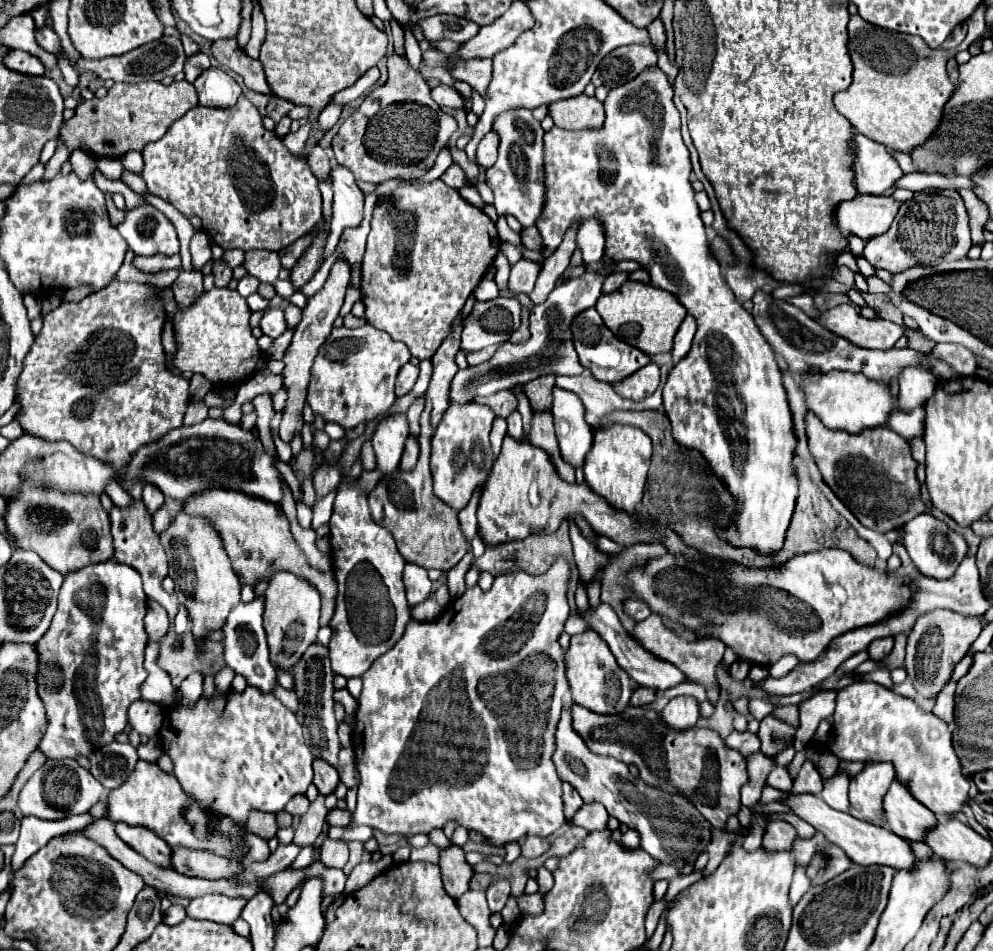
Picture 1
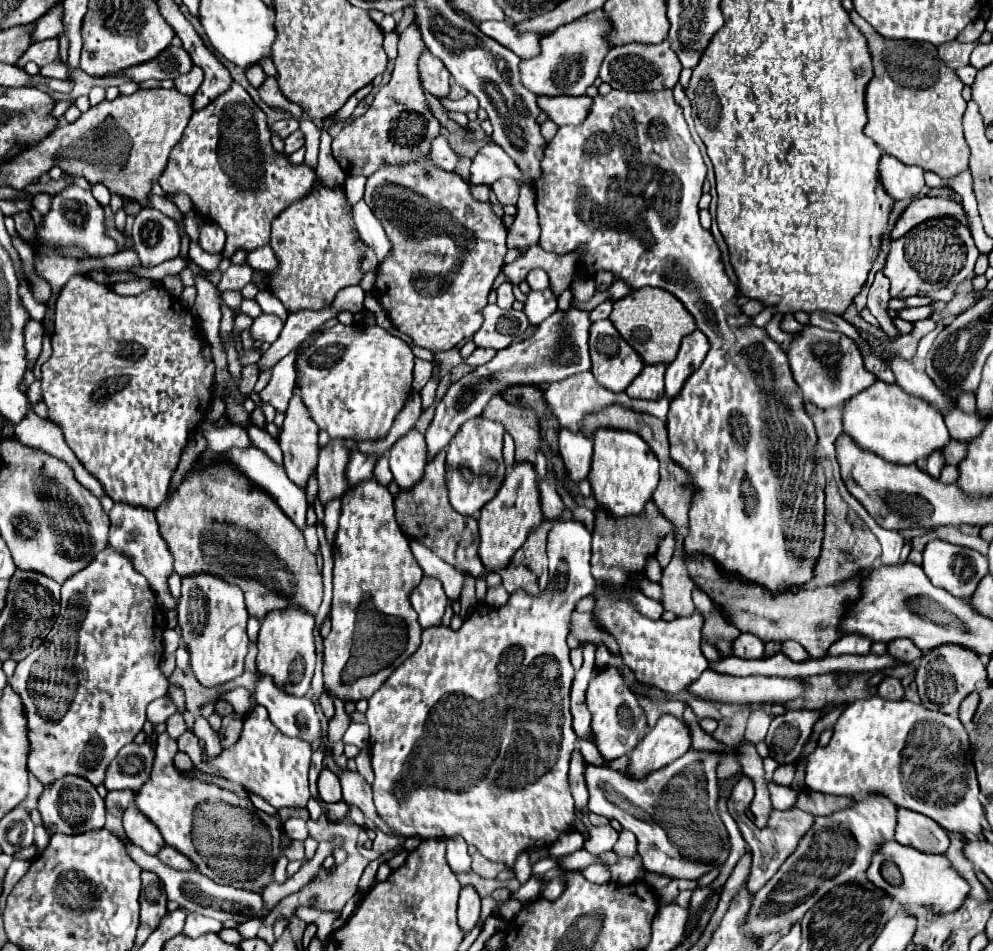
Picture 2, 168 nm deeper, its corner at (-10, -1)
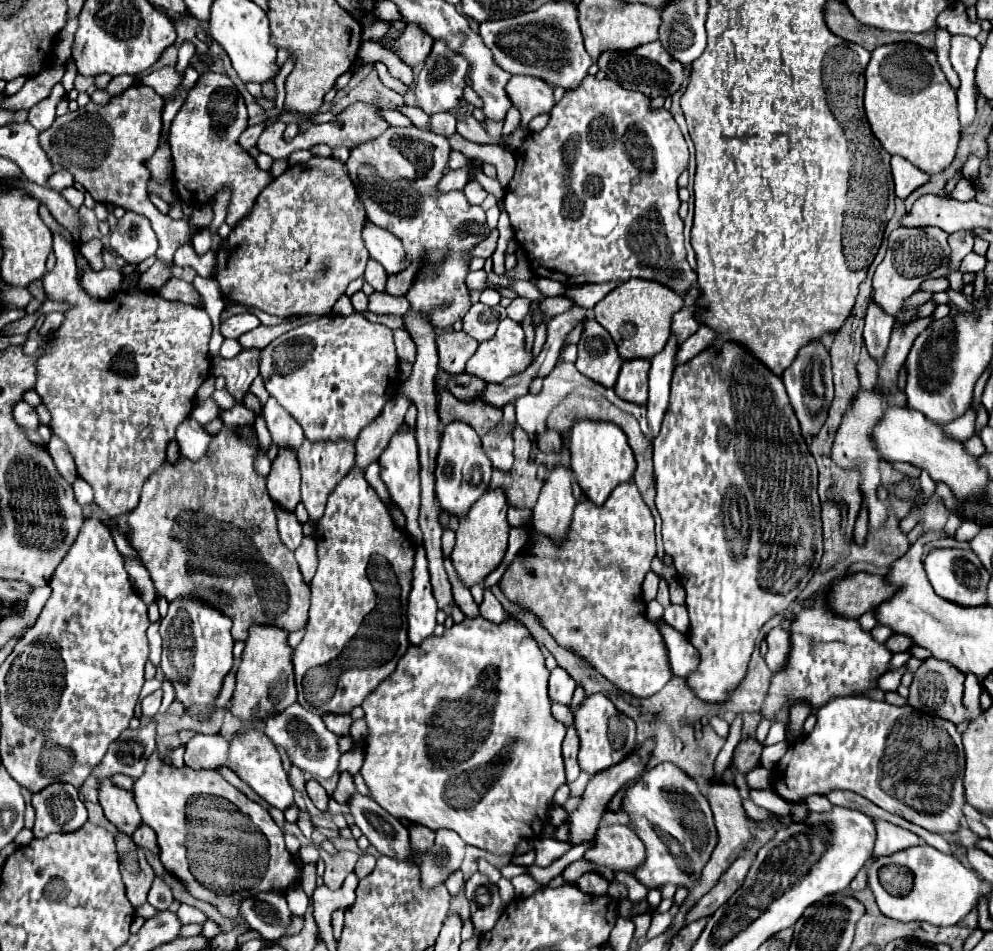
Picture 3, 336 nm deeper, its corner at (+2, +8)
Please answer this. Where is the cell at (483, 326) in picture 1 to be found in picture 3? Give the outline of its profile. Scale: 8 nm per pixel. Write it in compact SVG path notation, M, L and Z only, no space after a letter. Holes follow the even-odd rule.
M477 302L465 314L463 330L477 342L485 342L495 336L497 326L503 318L507 318L507 312L503 306L485 306Z

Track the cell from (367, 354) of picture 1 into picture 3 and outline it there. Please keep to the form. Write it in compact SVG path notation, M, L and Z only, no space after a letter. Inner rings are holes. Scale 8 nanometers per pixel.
M329 314L297 326L283 336L275 338L273 344L261 350L261 376L265 388L277 402L303 426L305 436L317 440L349 440L355 442L359 432L371 424L383 410L383 406L397 394L399 360L393 344L393 330L383 324L373 324L359 314L339 316Z

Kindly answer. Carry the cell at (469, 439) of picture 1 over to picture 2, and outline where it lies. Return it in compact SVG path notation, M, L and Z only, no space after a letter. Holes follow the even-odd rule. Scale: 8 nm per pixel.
M475 417L467 421L457 435L451 439L447 447L447 489L451 505L457 513L477 517L477 513L487 505L495 495L497 489L503 483L505 477L505 465L503 465L503 425Z

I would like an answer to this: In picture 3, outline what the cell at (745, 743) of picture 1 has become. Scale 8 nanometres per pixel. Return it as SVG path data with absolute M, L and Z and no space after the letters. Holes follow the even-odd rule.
M661 762L627 786L621 808L629 816L627 826L647 848L647 856L633 876L647 888L659 888L663 884L691 888L717 846L713 814L697 782L673 762Z

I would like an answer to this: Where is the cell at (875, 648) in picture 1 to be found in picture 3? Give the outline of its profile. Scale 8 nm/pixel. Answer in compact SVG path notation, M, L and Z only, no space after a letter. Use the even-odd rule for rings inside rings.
M893 634L893 636L889 636L889 640L885 642L885 646L891 650L891 652L907 652L909 648L911 648L911 640L907 638L907 636L903 636L903 634Z

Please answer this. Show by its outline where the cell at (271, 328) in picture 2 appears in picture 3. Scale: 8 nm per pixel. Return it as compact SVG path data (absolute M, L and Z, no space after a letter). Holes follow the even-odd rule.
M243 312L243 314L235 314L231 318L227 318L225 322L221 322L221 334L225 338L239 338L241 334L257 328L261 322L255 314L251 312Z

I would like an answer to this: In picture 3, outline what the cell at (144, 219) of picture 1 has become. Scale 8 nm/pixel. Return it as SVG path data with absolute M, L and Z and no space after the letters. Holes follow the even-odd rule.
M125 212L125 216L117 222L115 234L111 234L111 248L125 258L125 262L139 264L155 254L157 234L145 216Z

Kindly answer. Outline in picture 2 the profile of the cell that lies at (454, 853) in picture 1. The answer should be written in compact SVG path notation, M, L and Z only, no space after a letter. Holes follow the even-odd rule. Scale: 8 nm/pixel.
M463 887L459 895L459 925L465 935L469 935L479 919L481 899L473 887Z

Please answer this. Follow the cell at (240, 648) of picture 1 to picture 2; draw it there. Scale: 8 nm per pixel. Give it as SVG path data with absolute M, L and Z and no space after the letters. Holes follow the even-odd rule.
M257 677L255 699L269 713L269 719L287 737L301 737L317 743L323 737L323 723L315 713L311 699L297 699L281 691L271 677Z

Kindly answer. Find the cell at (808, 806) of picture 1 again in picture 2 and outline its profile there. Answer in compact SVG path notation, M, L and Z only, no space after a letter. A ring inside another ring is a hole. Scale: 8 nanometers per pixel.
M891 841L891 843L885 843L875 855L873 855L873 861L871 861L871 867L867 869L867 877L873 885L877 885L879 889L885 889L899 905L919 905L919 907L927 907L933 915L937 913L953 913L957 911L965 897L969 895L969 885L967 881L955 871L955 867L951 865L951 861L945 857L945 855L925 855L917 849L911 849L911 847L905 847L905 845L899 845L897 841ZM883 861L893 861L901 875L903 875L903 885L899 887L893 887L889 885L883 877L881 877L881 865Z

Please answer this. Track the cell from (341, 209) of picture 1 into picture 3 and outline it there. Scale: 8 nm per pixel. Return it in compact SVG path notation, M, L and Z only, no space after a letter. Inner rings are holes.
M369 220L363 224L361 234L363 234L363 242L365 242L369 256L381 262L387 274L397 274L405 268L401 240L397 240L397 236L393 236L389 230L381 226L375 226Z

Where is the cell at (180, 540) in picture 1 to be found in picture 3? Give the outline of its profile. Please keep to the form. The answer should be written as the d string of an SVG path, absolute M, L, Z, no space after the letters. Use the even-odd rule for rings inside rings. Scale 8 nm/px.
M179 596L169 602L169 612L161 620L163 656L161 670L175 686L175 698L183 702L189 714L207 716L213 710L213 700L221 690L225 674L233 666L233 636L231 618L221 610L211 608L197 596Z

